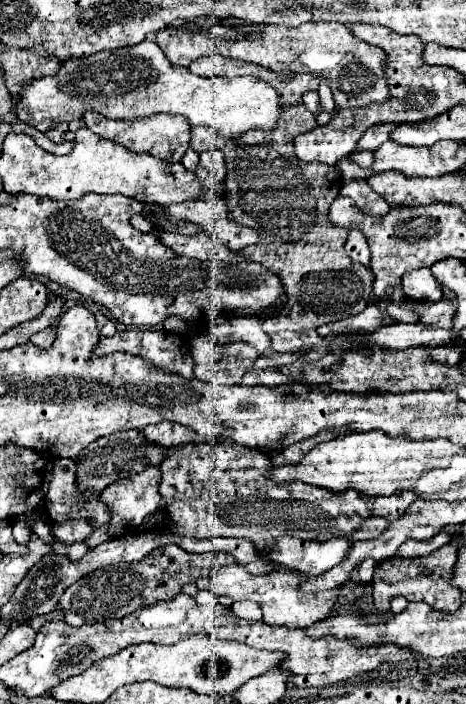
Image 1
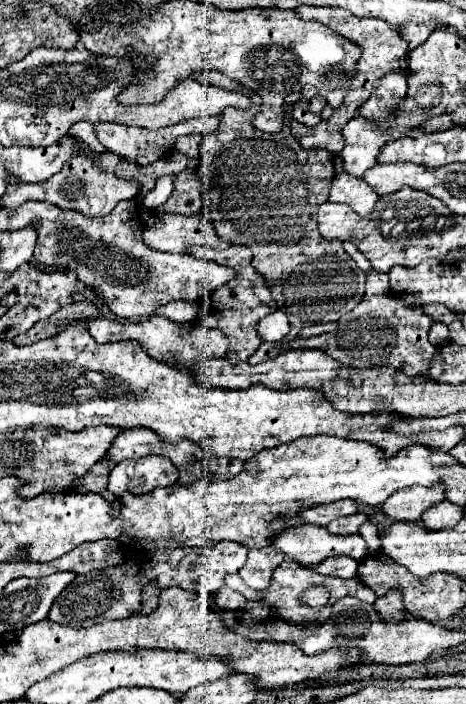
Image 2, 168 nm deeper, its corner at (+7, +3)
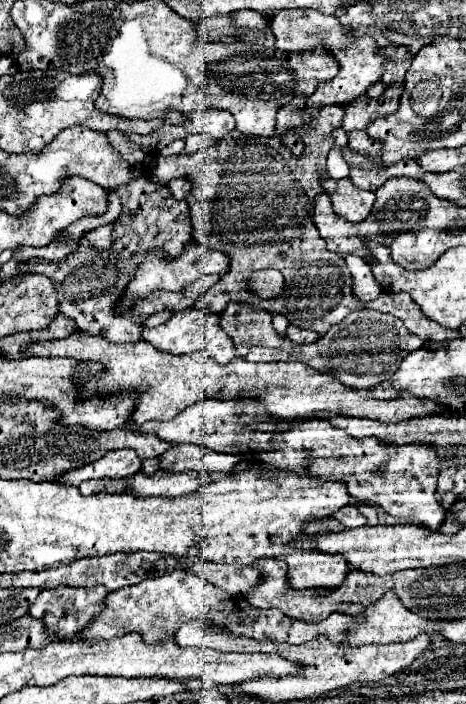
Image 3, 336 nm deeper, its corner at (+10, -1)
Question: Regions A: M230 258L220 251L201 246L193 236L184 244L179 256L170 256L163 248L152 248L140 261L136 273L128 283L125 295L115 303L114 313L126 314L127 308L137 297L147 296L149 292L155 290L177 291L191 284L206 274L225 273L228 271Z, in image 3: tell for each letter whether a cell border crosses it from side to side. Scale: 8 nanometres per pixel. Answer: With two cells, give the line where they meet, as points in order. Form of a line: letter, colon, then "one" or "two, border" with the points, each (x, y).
A: one

